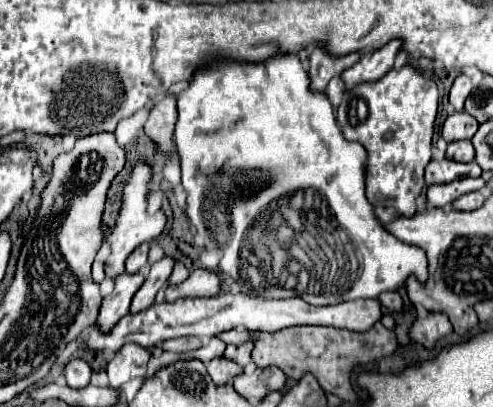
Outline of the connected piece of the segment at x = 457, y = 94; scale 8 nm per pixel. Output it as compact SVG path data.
M459 74L451 86L451 92L449 92L449 104L461 112L463 110L463 104L467 100L467 96L471 94L471 78L465 76L465 74Z

